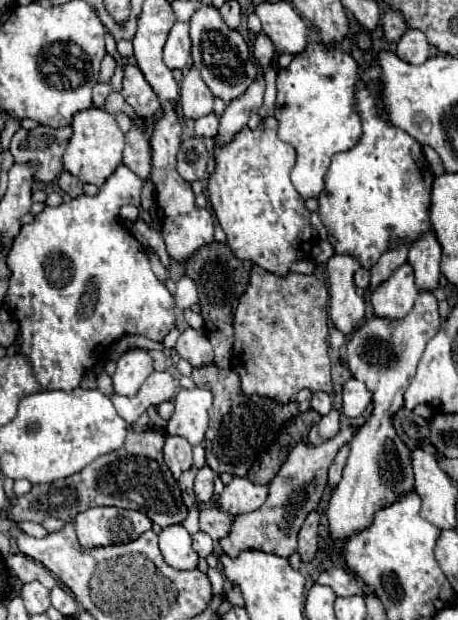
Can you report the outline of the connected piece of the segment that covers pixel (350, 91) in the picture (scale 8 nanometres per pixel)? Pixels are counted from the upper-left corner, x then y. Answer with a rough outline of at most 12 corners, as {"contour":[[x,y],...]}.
{"contour":[[310,43],[278,71],[292,183],[320,195],[332,155],[362,135],[356,61]]}

